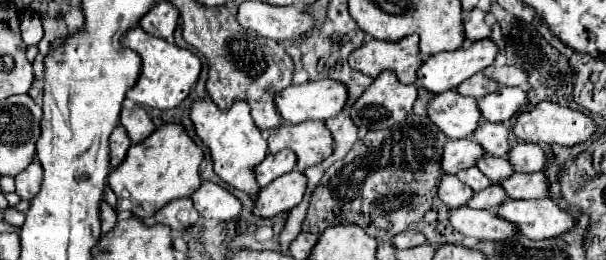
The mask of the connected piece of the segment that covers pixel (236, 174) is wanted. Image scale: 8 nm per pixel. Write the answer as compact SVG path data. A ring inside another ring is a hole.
M205 97L205 99L193 103L191 119L193 119L197 135L201 137L201 141L211 151L215 173L227 185L255 197L261 191L261 187L259 187L259 183L255 179L255 167L267 155L267 141L263 139L261 131L255 127L251 115L249 115L249 105L239 101L229 111L221 111L221 109L217 109L217 105L209 97Z

